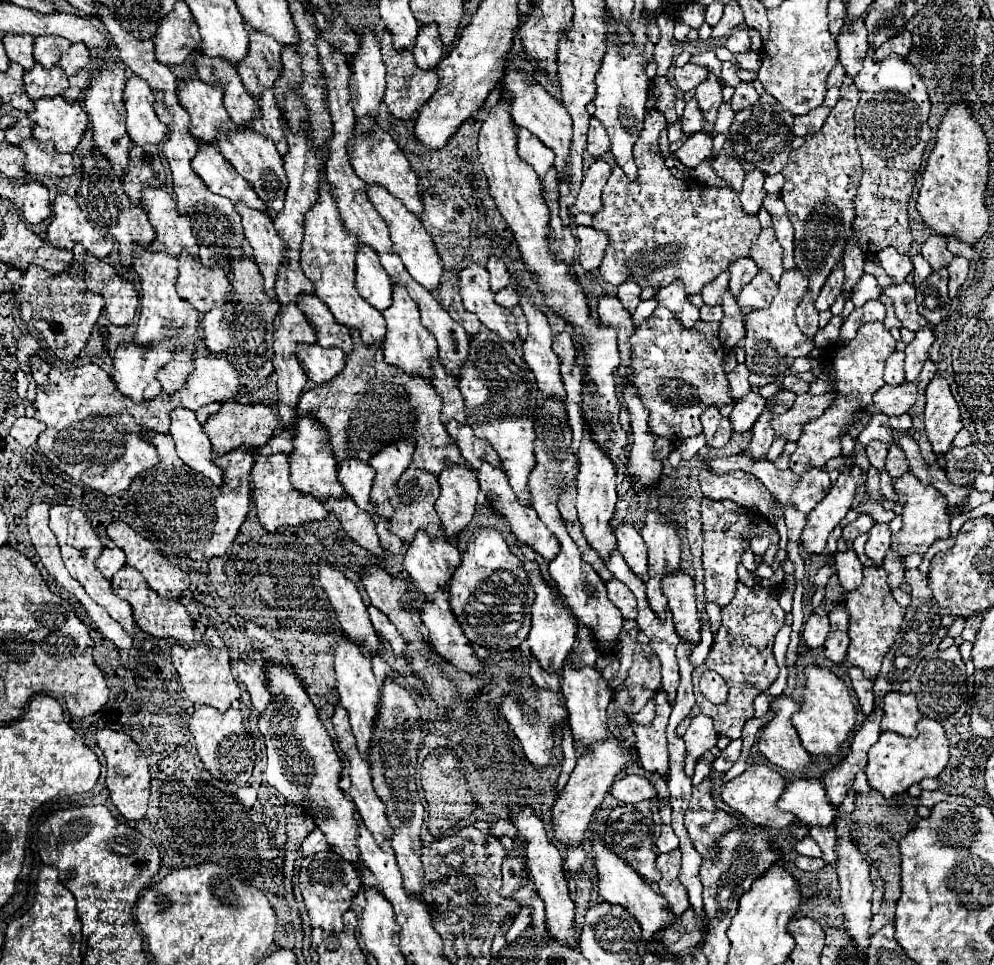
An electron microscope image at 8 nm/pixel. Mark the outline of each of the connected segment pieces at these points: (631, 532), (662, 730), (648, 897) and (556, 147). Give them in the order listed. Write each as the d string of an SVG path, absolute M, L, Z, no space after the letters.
M622 525L616 531L616 545L620 555L626 559L626 565L634 571L634 575L646 579L648 571L648 551L640 531L632 525Z
M666 693L656 695L656 717L650 727L634 725L636 749L640 757L640 767L648 773L658 773L668 777L668 747L666 747L666 723L670 717L670 703Z
M600 839L594 841L594 851L596 851L596 869L598 869L598 877L600 877L600 897L604 901L608 901L610 905L622 905L624 909L628 909L630 915L634 915L634 919L640 923L644 941L650 945L656 939L654 935L658 931L662 931L670 923L674 923L674 915L672 915L666 899L662 895L658 895L650 885L646 885L644 879L638 877L638 873L632 867L624 865L624 861L620 857L610 853L600 843Z
M508 69L506 75L504 75L504 87L506 87L508 93L514 95L514 103L512 103L514 123L518 127L524 127L524 129L532 131L534 135L538 135L538 139L556 153L554 169L558 171L558 175L562 175L562 171L566 171L566 155L570 155L570 135L572 135L570 115L562 107L562 101L554 99L538 83L534 83L532 75L518 73L518 71L512 71L512 69Z

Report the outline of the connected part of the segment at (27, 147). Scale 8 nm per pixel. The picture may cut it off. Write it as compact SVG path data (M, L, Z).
M28 139L18 145L26 153L26 171L30 175L46 177L70 177L74 175L72 155L56 153L54 145L48 141Z

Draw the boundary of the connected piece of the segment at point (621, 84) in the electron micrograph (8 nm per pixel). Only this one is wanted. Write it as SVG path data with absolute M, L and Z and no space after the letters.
M608 37L608 55L602 61L602 67L596 75L596 97L594 97L594 117L604 125L608 137L610 137L610 151L626 173L630 181L636 179L638 169L632 159L632 147L636 139L640 137L644 115L646 115L646 93L650 87L648 77L644 75L642 67L642 53L636 51L636 45L624 45L624 43L614 43L612 37Z

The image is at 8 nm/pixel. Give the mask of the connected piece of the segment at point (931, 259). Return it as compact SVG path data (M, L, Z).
M932 235L924 245L922 245L922 257L930 263L932 271L938 271L942 267L948 267L948 263L954 259L954 255L946 247L946 239L942 235Z

